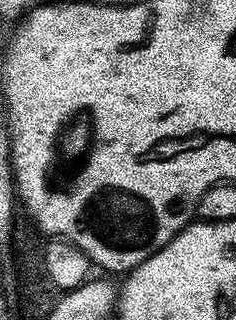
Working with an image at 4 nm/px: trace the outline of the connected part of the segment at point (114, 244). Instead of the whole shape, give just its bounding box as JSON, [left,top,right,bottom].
[77,185,157,255]

